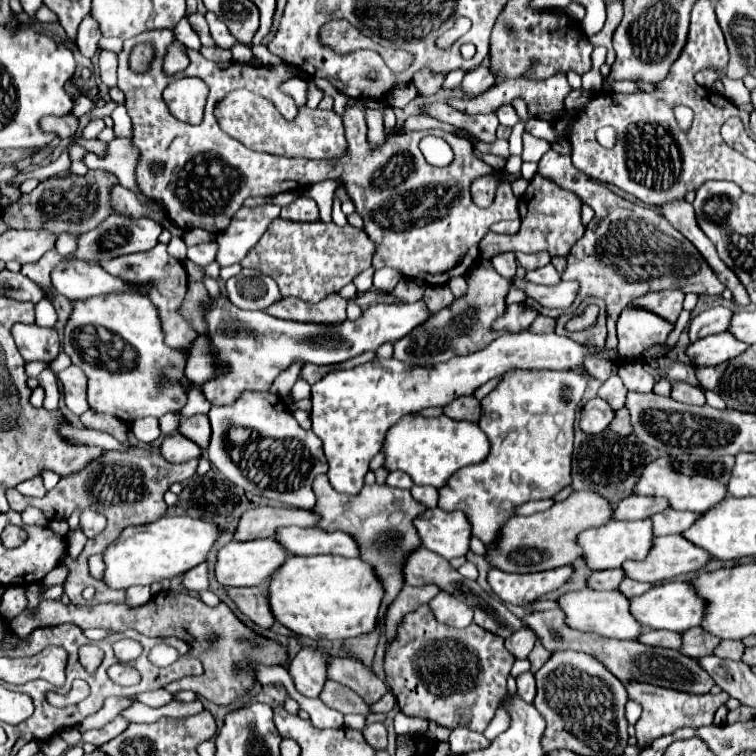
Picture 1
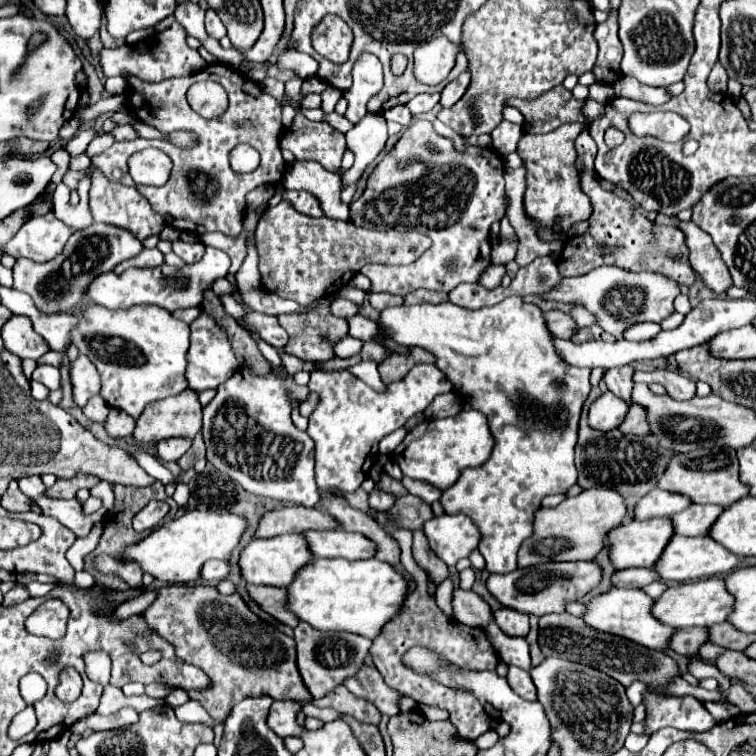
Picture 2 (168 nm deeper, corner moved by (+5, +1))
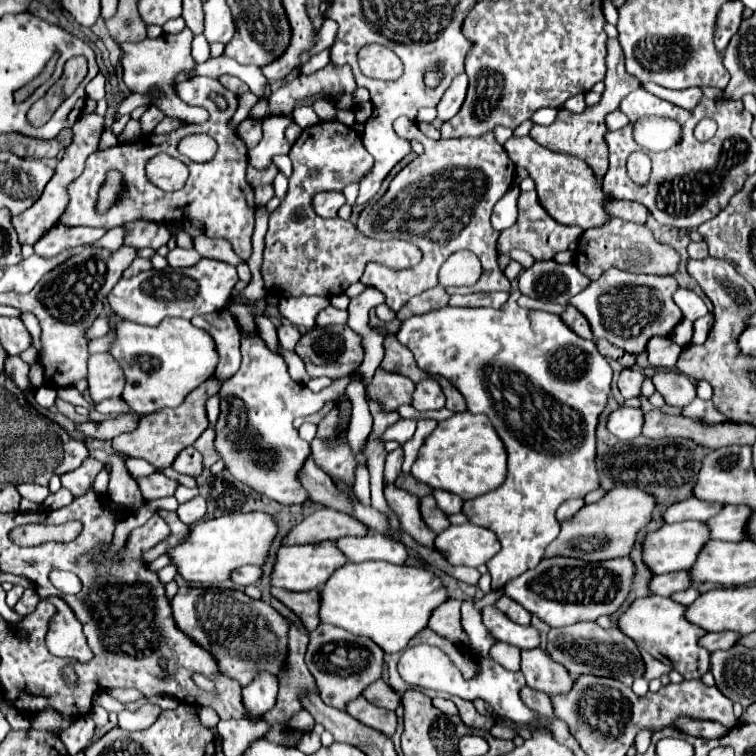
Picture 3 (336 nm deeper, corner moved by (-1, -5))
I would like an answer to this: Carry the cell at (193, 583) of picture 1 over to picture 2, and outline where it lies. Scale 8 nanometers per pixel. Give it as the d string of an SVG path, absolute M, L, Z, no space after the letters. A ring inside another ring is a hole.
M208 560L202 568L202 578L204 580L224 580L230 574L230 562L228 560Z

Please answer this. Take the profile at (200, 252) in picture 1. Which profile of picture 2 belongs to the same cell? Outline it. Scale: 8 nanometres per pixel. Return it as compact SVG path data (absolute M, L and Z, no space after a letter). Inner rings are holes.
M176 240L172 244L172 250L176 256L180 256L184 262L194 262L194 260L200 260L204 256L204 244L200 242L182 242L182 240Z

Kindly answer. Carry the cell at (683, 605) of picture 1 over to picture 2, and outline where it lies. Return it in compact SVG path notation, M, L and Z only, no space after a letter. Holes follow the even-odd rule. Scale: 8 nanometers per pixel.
M706 578L670 586L654 604L654 614L658 616L658 620L674 628L720 624L732 614L732 610L734 610L734 596L726 590L722 578Z

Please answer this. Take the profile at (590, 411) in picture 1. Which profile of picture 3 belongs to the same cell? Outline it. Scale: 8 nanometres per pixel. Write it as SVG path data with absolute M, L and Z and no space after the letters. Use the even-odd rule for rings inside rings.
M620 406L608 418L608 432L618 436L620 440L632 440L632 438L640 436L642 424L644 424L644 418L642 418L640 408Z

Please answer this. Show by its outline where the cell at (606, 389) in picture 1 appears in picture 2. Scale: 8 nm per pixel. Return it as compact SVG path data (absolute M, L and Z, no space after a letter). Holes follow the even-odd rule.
M620 366L620 368L610 368L604 376L606 384L608 384L608 390L622 398L622 400L630 400L630 392L632 392L632 376L634 376L634 368L632 366Z

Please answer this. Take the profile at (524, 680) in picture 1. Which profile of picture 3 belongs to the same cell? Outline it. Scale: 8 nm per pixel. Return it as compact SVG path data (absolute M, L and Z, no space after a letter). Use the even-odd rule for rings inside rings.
M524 686L520 690L520 698L522 702L532 708L532 710L538 710L542 716L548 716L548 718L554 718L552 714L552 704L550 704L550 696L548 694L540 694L538 690L530 690L530 686Z

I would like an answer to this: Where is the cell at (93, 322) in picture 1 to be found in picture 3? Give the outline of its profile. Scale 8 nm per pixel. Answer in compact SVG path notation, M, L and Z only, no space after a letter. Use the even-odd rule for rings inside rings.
M164 318L158 326L142 326L128 320L118 320L112 330L114 340L108 354L116 358L126 376L122 400L142 416L164 406L180 406L196 386L214 374L218 362L214 340L208 332L194 328L188 320Z

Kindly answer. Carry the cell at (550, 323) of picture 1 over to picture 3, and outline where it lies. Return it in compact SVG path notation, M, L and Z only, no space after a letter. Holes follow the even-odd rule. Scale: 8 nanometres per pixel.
M566 306L566 310L562 312L560 318L562 318L564 324L566 324L572 332L576 332L580 338L586 338L586 340L592 340L592 338L594 338L588 320L586 320L578 310L574 310L572 306Z

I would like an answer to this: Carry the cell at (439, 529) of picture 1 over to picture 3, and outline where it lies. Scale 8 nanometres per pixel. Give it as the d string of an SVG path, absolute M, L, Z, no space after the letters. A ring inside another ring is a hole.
M466 522L440 532L436 536L436 550L452 566L476 568L500 552L500 542L492 530Z

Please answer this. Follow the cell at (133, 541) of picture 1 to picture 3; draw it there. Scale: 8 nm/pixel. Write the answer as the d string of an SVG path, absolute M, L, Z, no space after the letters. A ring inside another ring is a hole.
M231 510L218 518L200 520L198 524L194 524L188 540L168 548L166 554L186 582L202 586L218 586L228 580L234 568L240 568L244 564L262 566L274 534L276 534L276 520L270 514L264 512L244 514Z

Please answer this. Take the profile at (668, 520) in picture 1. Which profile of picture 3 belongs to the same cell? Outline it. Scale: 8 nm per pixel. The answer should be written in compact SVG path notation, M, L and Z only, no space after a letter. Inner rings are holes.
M724 506L716 518L708 520L712 540L744 540L744 526L752 508L748 506Z

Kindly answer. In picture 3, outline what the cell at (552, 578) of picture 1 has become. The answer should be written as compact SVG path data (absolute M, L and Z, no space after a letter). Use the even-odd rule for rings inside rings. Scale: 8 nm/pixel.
M558 556L558 558L544 558L536 568L526 570L512 582L506 582L502 590L504 590L504 596L508 596L514 602L518 602L520 606L524 606L530 614L538 616L548 626L568 626L568 624L576 624L576 622L584 622L584 620L596 620L602 614L616 612L616 608L628 596L628 590L632 584L632 574L634 574L634 566L632 566L630 558L614 558L614 560L606 560L606 562L586 562L586 560Z

